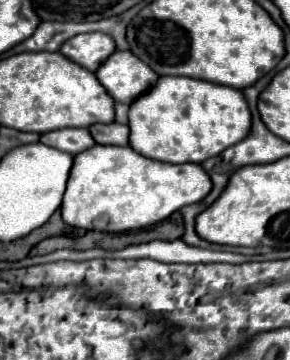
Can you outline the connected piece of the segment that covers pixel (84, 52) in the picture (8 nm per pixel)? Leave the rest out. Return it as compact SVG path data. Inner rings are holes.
M89 32L67 40L61 46L61 52L83 68L95 72L103 64L103 60L107 60L115 52L115 44L113 38L103 32Z

